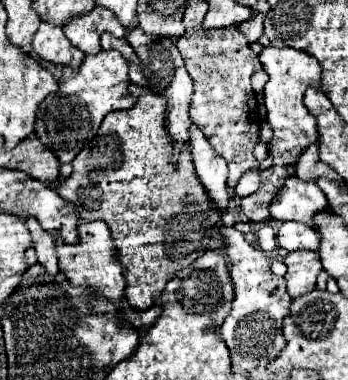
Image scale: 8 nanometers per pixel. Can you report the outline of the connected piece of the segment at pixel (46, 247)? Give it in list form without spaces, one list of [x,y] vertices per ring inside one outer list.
[[[28,218],[26,226],[32,234],[34,240],[34,250],[38,256],[38,262],[44,264],[44,268],[48,268],[48,274],[58,274],[58,258],[56,258],[56,242],[52,236],[48,236],[46,230],[40,228],[40,224],[36,222],[36,218]]]

